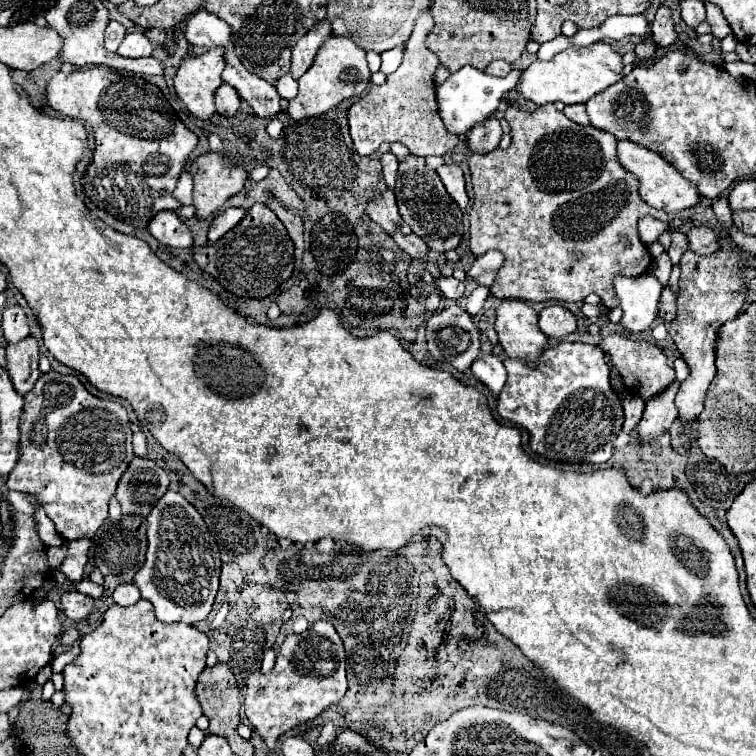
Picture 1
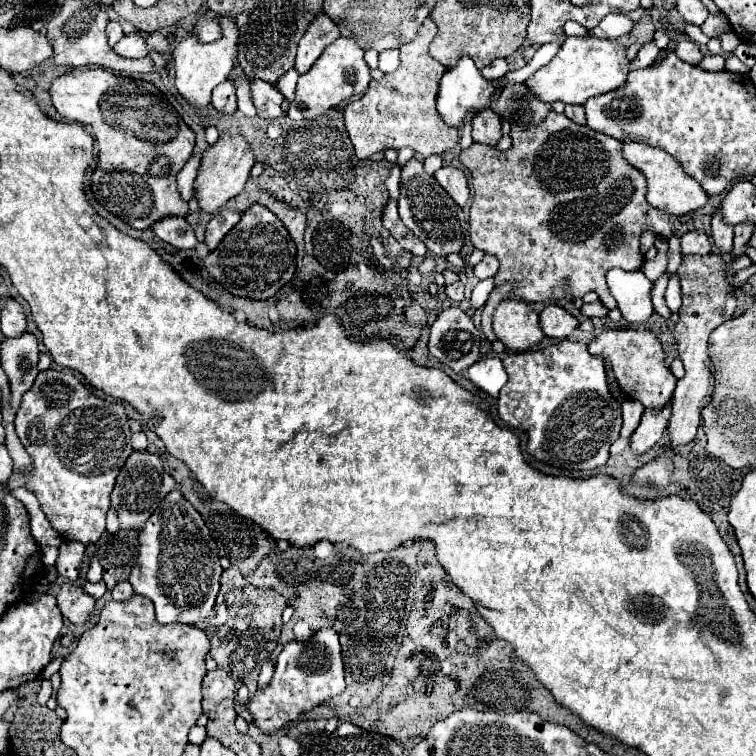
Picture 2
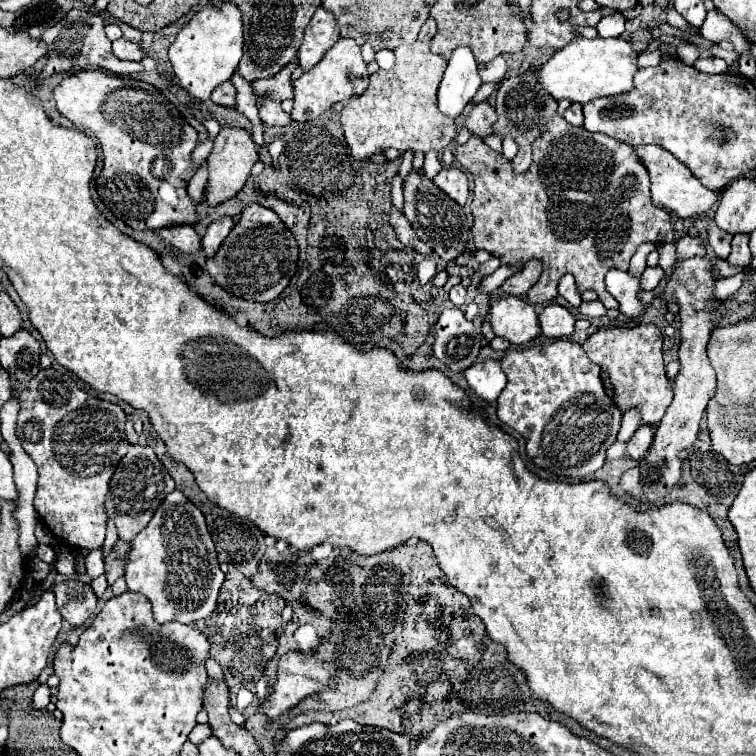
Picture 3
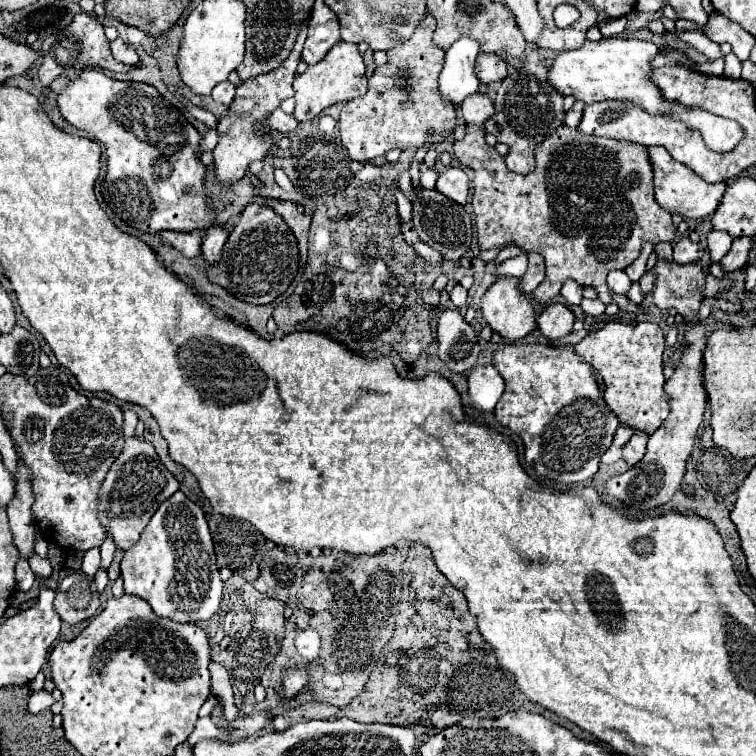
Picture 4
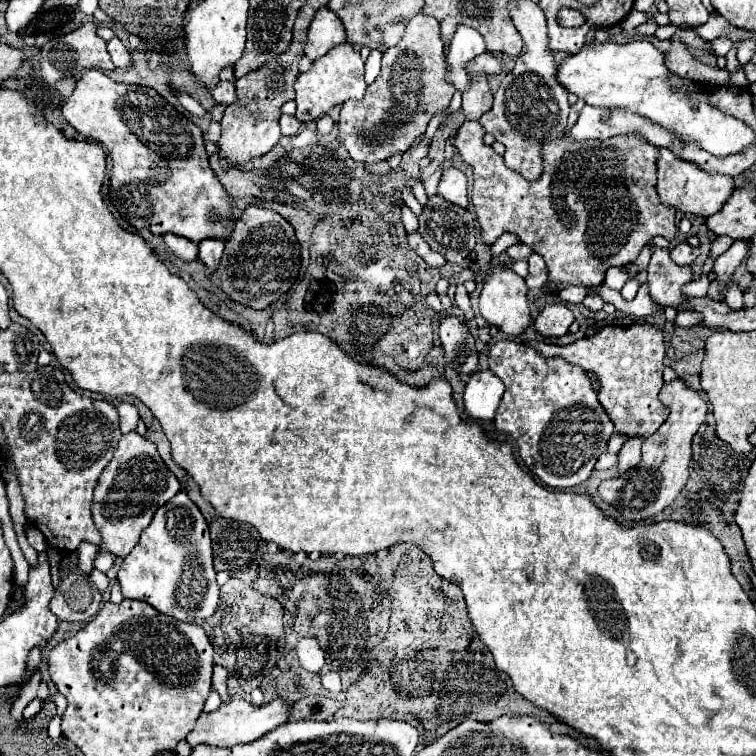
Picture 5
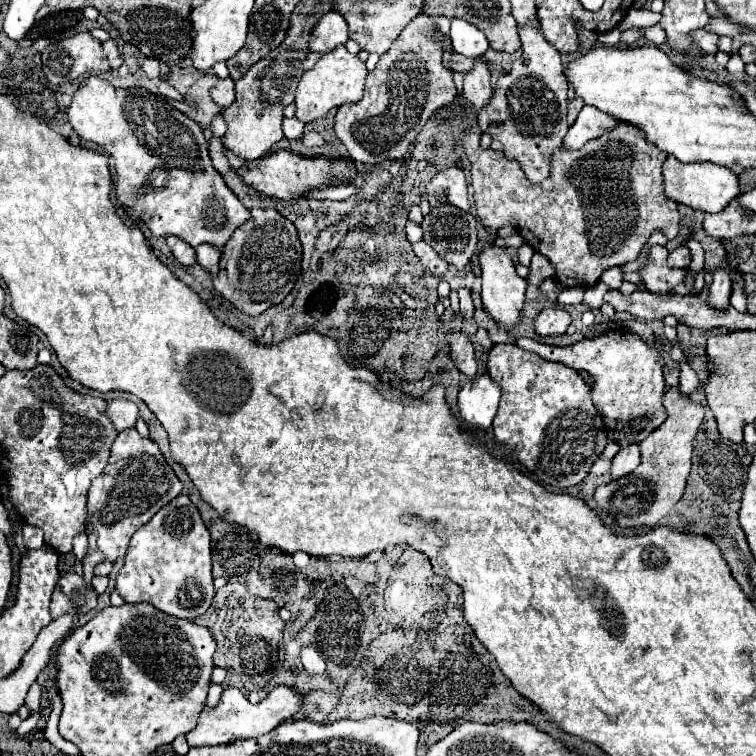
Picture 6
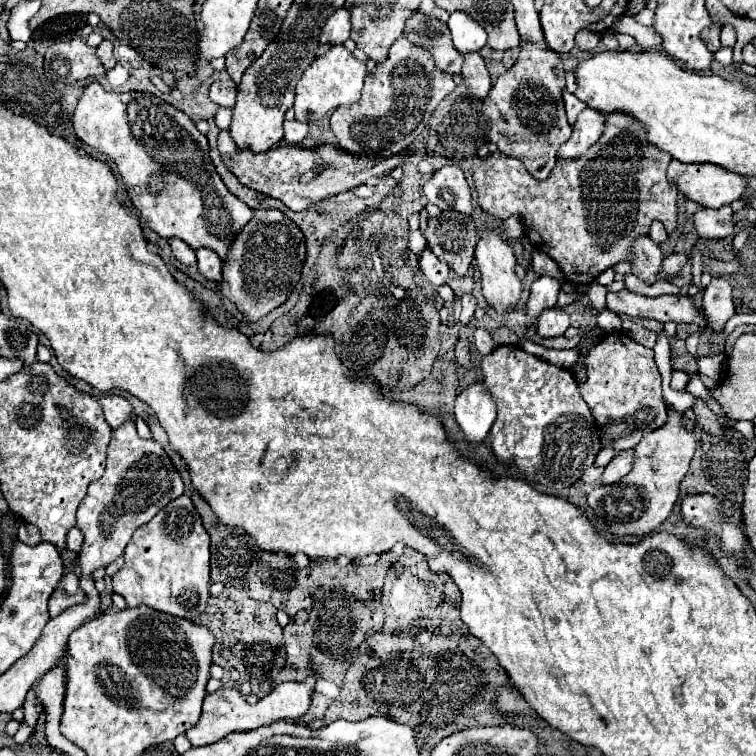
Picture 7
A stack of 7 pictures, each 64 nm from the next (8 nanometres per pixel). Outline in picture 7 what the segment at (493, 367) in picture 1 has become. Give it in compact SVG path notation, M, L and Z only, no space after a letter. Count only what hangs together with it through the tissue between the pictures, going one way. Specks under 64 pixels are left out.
M478 382L478 384L468 386L456 398L454 414L456 414L456 422L462 430L462 434L466 436L466 446L476 448L476 446L484 444L484 440L494 424L496 406L488 398L488 392L484 390L484 386Z

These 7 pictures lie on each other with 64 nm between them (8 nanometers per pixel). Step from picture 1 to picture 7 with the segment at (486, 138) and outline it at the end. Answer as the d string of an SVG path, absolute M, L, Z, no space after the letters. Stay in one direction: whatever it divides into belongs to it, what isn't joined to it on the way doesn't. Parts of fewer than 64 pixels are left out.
M470 52L462 56L464 56L462 76L468 80L470 94L476 98L486 98L490 90L490 74L484 66L484 58L478 52Z

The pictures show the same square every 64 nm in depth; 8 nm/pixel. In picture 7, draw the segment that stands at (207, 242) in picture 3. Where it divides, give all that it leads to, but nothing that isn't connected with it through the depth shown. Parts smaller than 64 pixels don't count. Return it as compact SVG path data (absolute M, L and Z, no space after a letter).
M198 248L196 256L198 256L198 272L202 272L202 276L212 282L220 282L222 260L216 256L216 252L208 248Z

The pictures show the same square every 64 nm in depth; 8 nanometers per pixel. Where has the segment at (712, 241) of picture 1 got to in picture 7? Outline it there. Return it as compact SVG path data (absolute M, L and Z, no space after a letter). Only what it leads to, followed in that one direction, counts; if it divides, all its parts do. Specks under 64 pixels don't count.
M670 254L670 256L662 262L662 274L664 274L666 278L674 278L676 272L682 270L682 266L684 266L686 260L688 260L688 258L686 258L684 254Z

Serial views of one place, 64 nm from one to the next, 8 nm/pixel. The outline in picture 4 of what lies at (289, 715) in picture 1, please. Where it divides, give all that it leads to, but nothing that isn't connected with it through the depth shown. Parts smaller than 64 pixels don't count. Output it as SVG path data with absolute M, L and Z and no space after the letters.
M286 670L284 678L282 678L282 682L284 682L284 696L286 698L296 696L304 688L306 680L308 680L306 672L302 672L302 670Z

